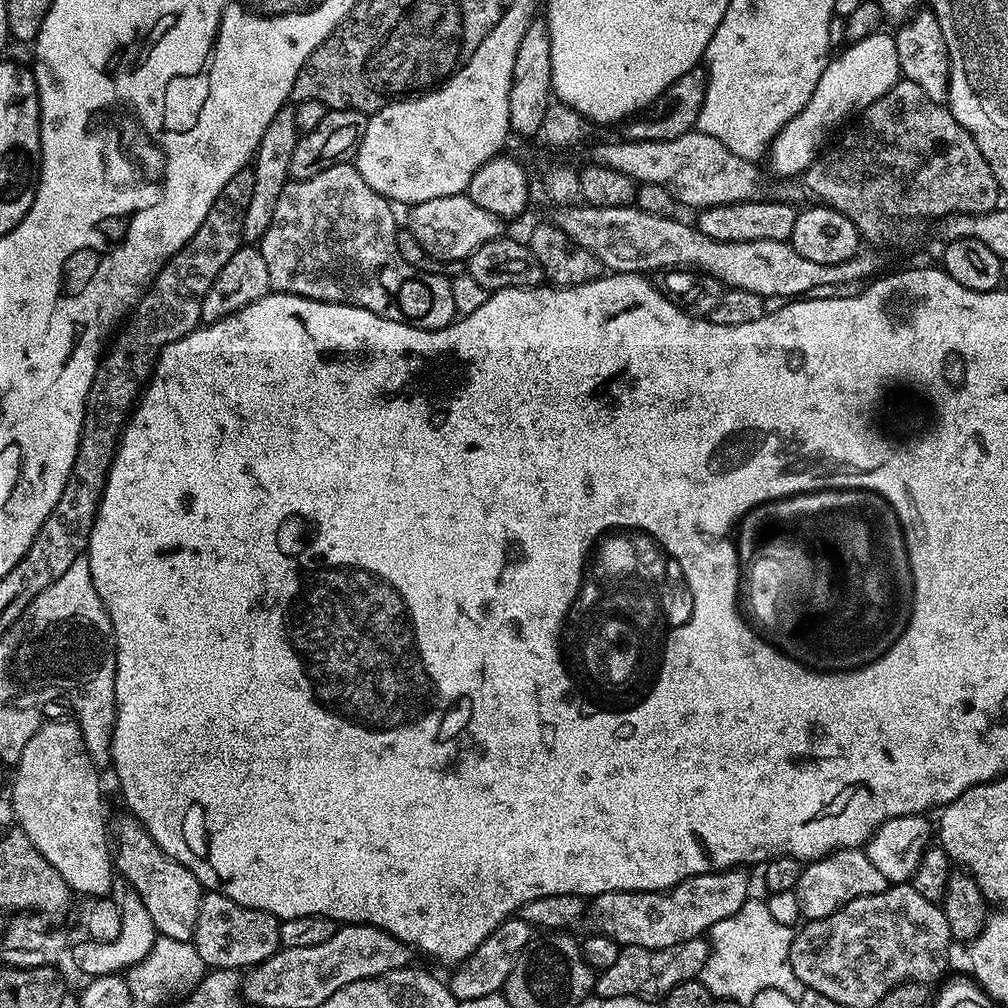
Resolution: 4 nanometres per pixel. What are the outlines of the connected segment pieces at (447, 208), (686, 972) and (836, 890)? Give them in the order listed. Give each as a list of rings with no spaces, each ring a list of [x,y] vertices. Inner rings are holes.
[[[466,195],[447,196],[446,198],[430,198],[426,202],[411,205],[408,216],[407,231],[418,238],[422,250],[433,260],[467,261],[478,246],[496,240],[505,235],[506,224],[499,216],[490,214],[490,210],[482,210],[482,206],[474,206],[472,199]]]
[[[707,939],[687,940],[673,948],[630,948],[621,947],[618,962],[610,970],[599,973],[596,977],[595,995],[601,1000],[640,996],[643,1000],[659,1001],[678,982],[686,982],[699,977],[702,966],[706,966],[709,943]]]
[[[840,848],[821,860],[814,860],[803,865],[795,886],[795,894],[800,907],[800,915],[805,921],[826,918],[844,908],[846,902],[870,894],[882,894],[890,887],[885,875],[870,862],[870,858],[860,848]]]

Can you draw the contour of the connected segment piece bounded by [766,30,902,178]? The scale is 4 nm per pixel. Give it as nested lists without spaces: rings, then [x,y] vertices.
[[[891,31],[875,32],[870,34],[870,38],[851,41],[847,47],[845,52],[837,51],[829,59],[826,70],[822,70],[822,78],[818,78],[818,86],[814,86],[814,94],[810,94],[810,102],[806,102],[804,109],[790,122],[786,122],[786,126],[782,126],[782,130],[773,138],[766,153],[766,161],[768,160],[769,166],[780,175],[780,178],[796,178],[804,173],[816,161],[818,153],[825,147],[824,139],[832,131],[835,133],[843,129],[846,122],[851,121],[857,114],[865,112],[875,100],[882,98],[882,94],[886,94],[902,78],[896,37]]]

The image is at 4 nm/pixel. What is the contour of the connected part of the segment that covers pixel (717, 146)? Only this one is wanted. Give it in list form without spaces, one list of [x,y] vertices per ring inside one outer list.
[[[693,130],[682,134],[678,138],[669,140],[625,140],[617,138],[609,144],[596,144],[592,148],[591,163],[601,164],[610,170],[618,170],[618,174],[626,174],[626,178],[636,181],[637,185],[653,184],[662,186],[673,196],[677,205],[695,210],[712,208],[715,204],[741,204],[743,200],[755,200],[761,195],[760,172],[757,165],[750,160],[738,158],[722,142],[710,138],[710,134]]]

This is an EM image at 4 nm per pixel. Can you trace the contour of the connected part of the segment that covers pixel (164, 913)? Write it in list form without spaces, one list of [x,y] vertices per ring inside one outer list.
[[[127,818],[120,824],[114,836],[120,839],[120,849],[114,852],[114,868],[122,877],[128,879],[127,887],[137,892],[143,905],[150,912],[154,926],[160,936],[191,941],[194,926],[198,926],[198,910],[202,906],[205,889],[194,878],[186,866],[170,858],[154,842],[154,838],[135,818]]]

